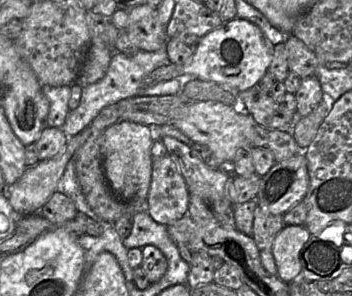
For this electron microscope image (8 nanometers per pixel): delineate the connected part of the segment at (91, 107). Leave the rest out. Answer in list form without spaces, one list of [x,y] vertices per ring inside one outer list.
[[[166,46],[152,52],[139,50],[133,56],[127,56],[123,53],[113,53],[105,76],[98,82],[83,88],[79,106],[74,110],[69,110],[65,123],[60,129],[68,136],[69,140],[69,137],[78,134],[90,125],[93,119],[97,117],[105,107],[122,99],[135,96],[176,95],[179,90],[178,78],[161,81],[150,87],[143,87],[143,81],[148,75],[154,70],[162,66],[167,66],[170,63]]]

